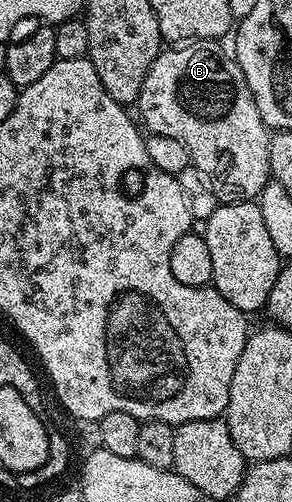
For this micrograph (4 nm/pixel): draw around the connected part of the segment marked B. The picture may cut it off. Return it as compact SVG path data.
M195 40L192 42L182 43L180 46L166 47L155 58L155 62L151 66L151 70L147 70L147 78L143 78L143 90L139 94L137 103L135 105L136 111L141 111L139 120L146 129L150 128L157 136L166 136L169 140L174 140L177 144L182 144L185 147L185 152L190 156L189 160L195 167L199 167L204 173L209 174L213 180L214 185L222 193L224 191L226 197L232 198L234 201L247 200L252 201L254 198L260 197L261 191L264 190L265 185L270 183L271 177L269 175L269 137L271 135L270 129L265 127L263 118L259 114L259 106L255 106L255 98L251 98L251 90L247 86L247 78L243 74L243 70L239 70L237 61L233 59L228 51L221 49L220 43L212 40Z

